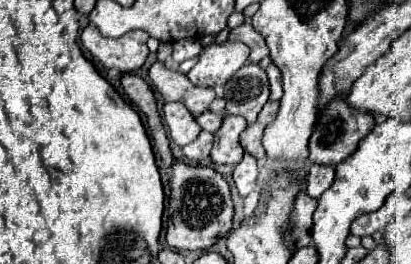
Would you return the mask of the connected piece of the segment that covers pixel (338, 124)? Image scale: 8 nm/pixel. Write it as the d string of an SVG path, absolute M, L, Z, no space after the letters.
M336 98L332 100L322 114L318 114L318 120L314 124L314 132L309 139L309 156L308 160L314 164L328 164L328 166L336 166L342 160L346 160L358 146L358 142L370 134L370 130L376 126L374 118L370 114L362 114L358 110L350 110L344 98Z

